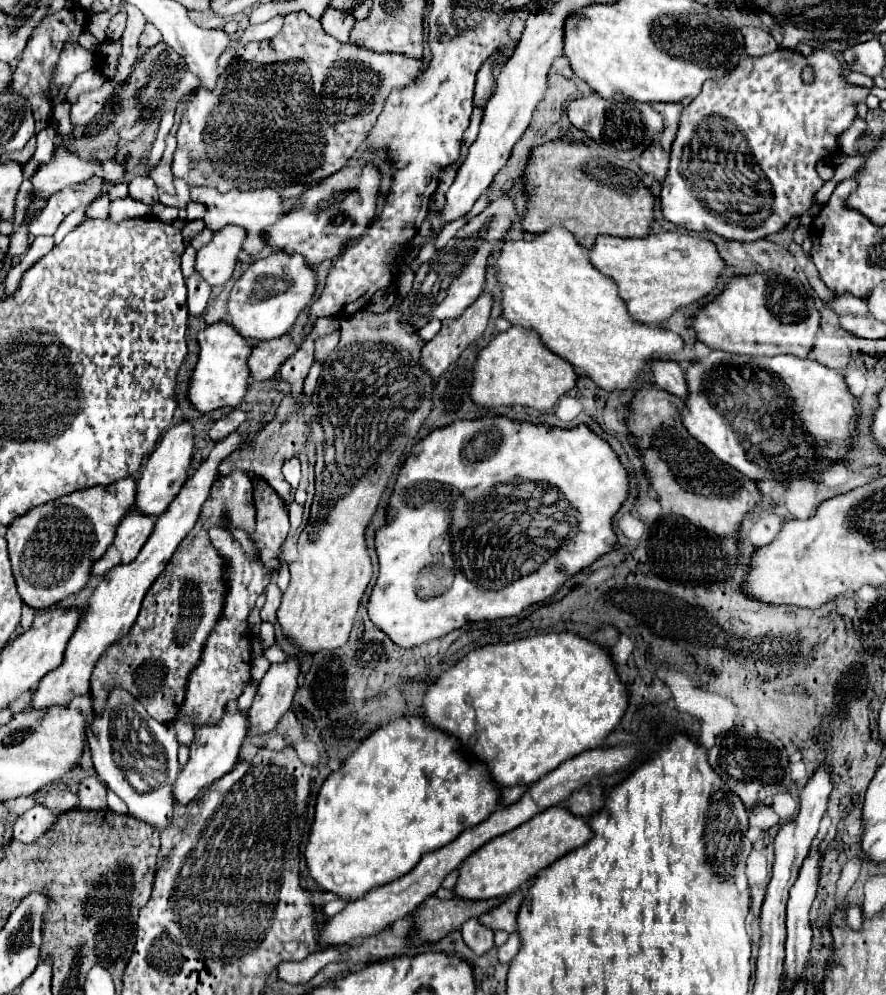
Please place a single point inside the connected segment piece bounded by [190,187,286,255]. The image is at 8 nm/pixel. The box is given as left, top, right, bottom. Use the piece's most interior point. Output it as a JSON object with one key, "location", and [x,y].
{"location":[254,210]}

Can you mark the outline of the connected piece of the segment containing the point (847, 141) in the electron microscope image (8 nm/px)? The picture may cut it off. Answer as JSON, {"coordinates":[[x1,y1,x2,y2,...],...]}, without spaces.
{"coordinates":[[856,117,856,121,852,123,852,127,846,129,846,131,840,135,840,139,838,139,842,153,846,153,846,155,858,155,856,143,858,143,860,137,864,135,864,131,866,131,866,121,862,121,860,117]]}

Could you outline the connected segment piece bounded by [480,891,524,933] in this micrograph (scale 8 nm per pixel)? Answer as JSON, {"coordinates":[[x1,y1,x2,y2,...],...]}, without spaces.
{"coordinates":[[516,891,502,905,498,905,496,909,484,913,480,917,480,923,486,925,486,927,490,927,492,931,498,931,498,929,502,929,506,933,516,931,516,913,520,911,522,901,524,901,524,895,520,891]]}

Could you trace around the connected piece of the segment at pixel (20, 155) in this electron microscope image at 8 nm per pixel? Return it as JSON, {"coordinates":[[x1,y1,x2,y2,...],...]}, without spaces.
{"coordinates":[[30,139,28,141,28,145,22,149,22,151,16,151,16,153,10,153,8,157,10,159,14,159,14,161,18,161,18,163,28,163,28,159,34,155,34,151,36,151,36,139]]}

